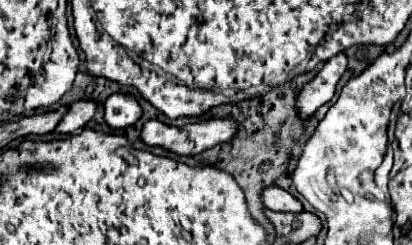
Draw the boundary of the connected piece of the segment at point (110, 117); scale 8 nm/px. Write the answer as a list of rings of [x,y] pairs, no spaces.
[[[114,93],[104,103],[104,119],[112,129],[134,125],[142,117],[142,107],[130,93]]]

